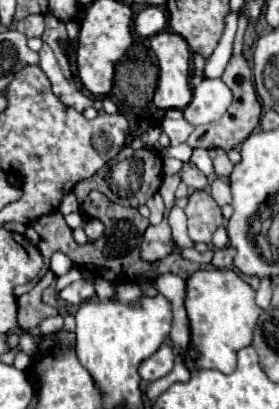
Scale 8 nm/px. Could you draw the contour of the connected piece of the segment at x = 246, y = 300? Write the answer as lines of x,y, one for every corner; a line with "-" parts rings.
231,268
197,270
187,280
185,310
191,328
191,346
197,352
197,358
185,356
187,368
191,372
213,368
223,374
231,374
237,366
237,350
251,344
257,318
263,312
255,304
255,290

